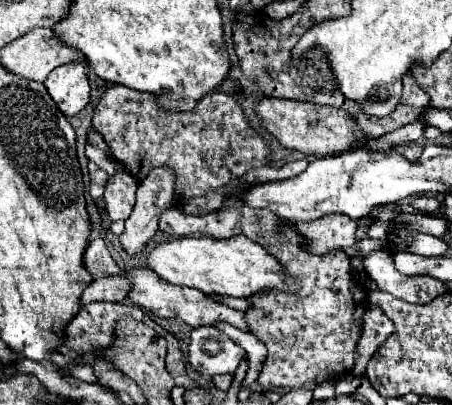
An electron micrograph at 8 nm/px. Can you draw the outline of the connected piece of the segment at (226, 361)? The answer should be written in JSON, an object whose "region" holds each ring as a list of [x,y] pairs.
{"region":[[[200,326],[198,330],[192,330],[190,364],[194,370],[210,376],[234,374],[244,358],[244,348],[218,328]]]}

